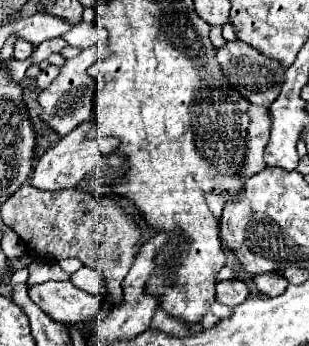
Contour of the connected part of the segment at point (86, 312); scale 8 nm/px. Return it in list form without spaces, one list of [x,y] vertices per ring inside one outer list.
[[[59,280],[29,286],[29,298],[55,322],[65,324],[89,322],[95,318],[95,310],[103,306],[93,294],[75,288],[71,282]]]

